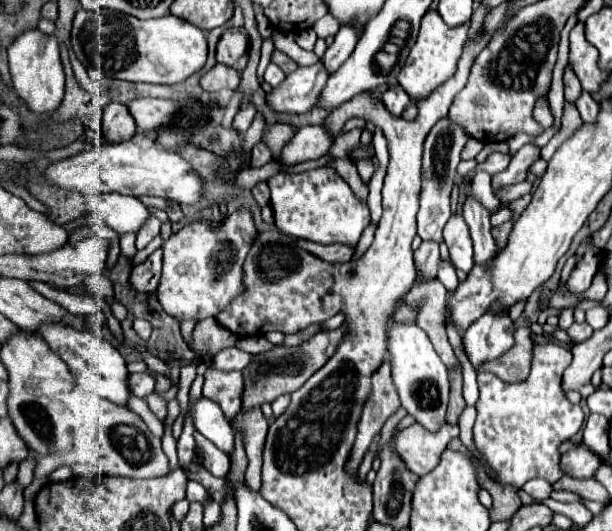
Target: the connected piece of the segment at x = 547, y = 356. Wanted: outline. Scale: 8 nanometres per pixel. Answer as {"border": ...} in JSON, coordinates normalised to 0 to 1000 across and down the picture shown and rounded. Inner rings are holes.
{"border":[[[884,646],[871,657],[871,691],[861,718],[827,721],[802,702],[783,702],[783,755],[779,793],[773,804],[776,842],[792,868],[812,887],[812,906],[855,917],[858,906],[887,898],[907,910],[920,898],[913,879],[913,838],[930,831],[953,800],[953,774],[936,763],[917,733],[920,699],[933,687],[933,661],[907,650]]]}

